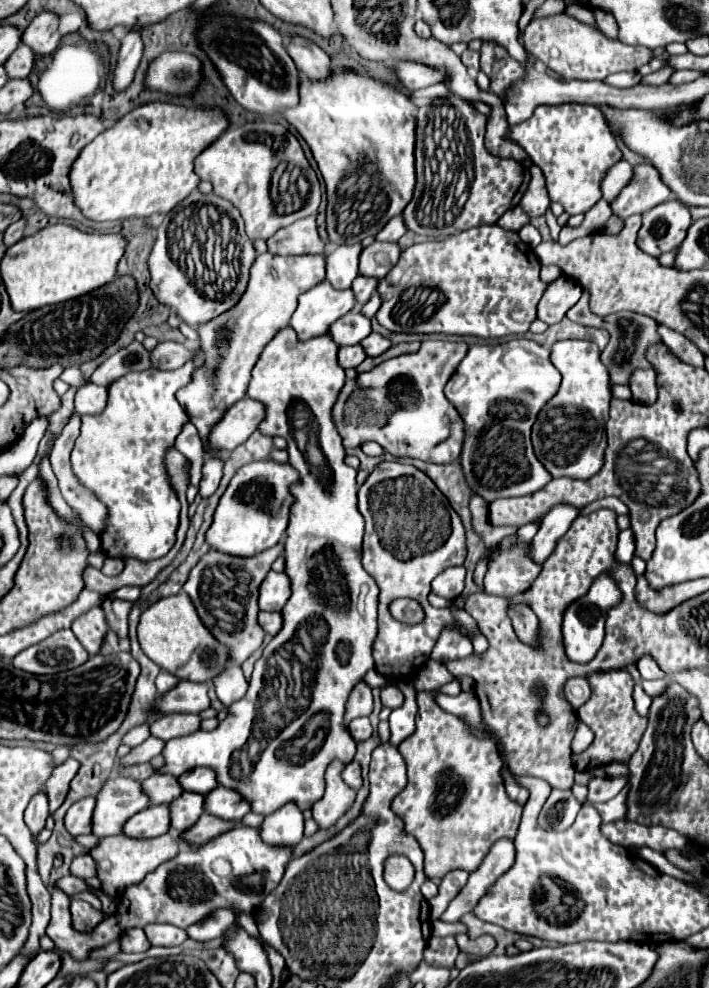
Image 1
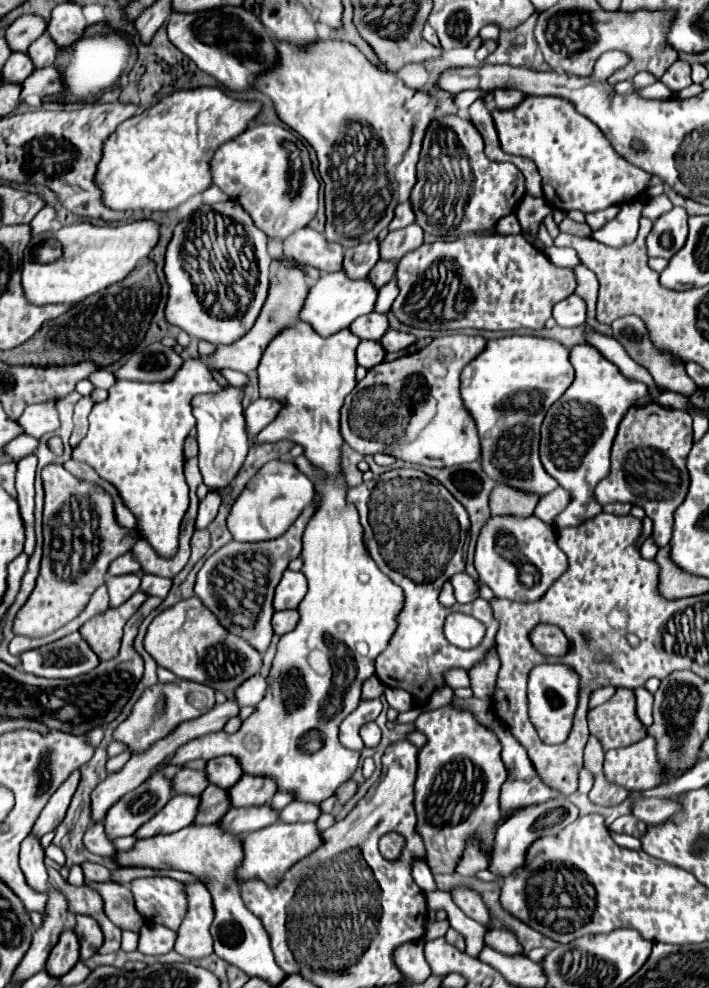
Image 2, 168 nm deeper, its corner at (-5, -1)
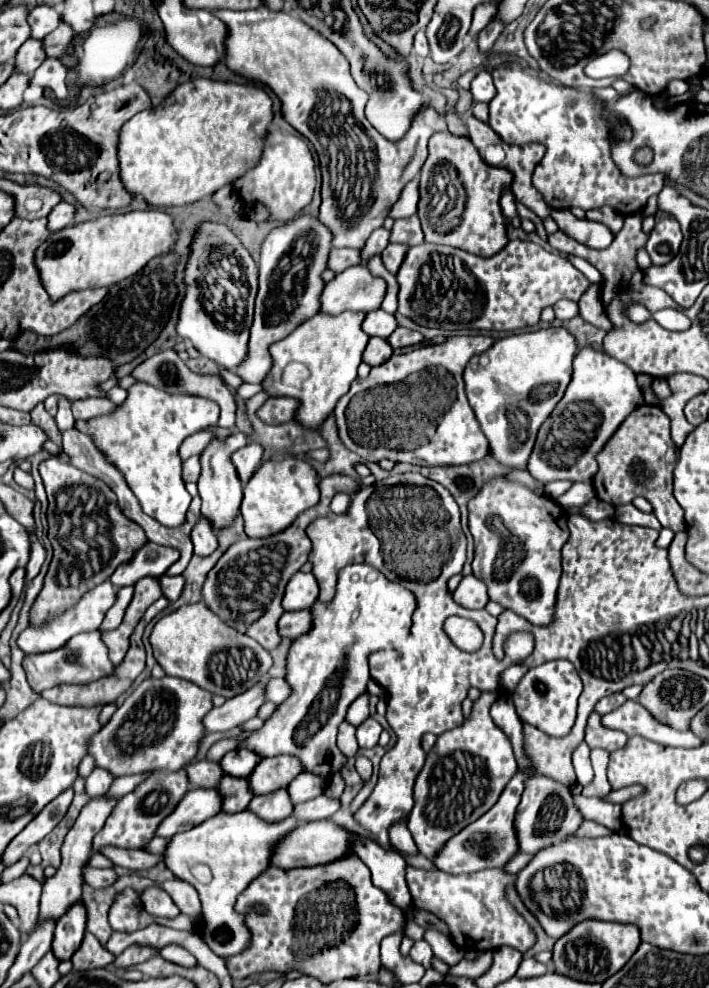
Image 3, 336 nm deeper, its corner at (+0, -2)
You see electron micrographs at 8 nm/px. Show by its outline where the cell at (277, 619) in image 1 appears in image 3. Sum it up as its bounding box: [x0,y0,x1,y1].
[279,609,313,639]

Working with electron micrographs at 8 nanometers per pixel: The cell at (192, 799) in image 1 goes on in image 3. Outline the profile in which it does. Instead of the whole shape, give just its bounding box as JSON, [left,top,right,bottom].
[219,775,255,813]

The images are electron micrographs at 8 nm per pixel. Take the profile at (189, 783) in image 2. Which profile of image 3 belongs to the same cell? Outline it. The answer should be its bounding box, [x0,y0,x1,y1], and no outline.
[187,761,223,787]

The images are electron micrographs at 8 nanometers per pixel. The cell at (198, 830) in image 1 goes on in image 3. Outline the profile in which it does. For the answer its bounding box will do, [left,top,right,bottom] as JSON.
[249,789,293,821]

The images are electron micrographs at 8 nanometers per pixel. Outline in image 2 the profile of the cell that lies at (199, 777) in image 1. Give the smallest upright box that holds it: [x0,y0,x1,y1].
[206,756,242,790]

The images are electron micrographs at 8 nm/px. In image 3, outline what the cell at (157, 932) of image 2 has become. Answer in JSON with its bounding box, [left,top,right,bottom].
[113,947,159,971]

